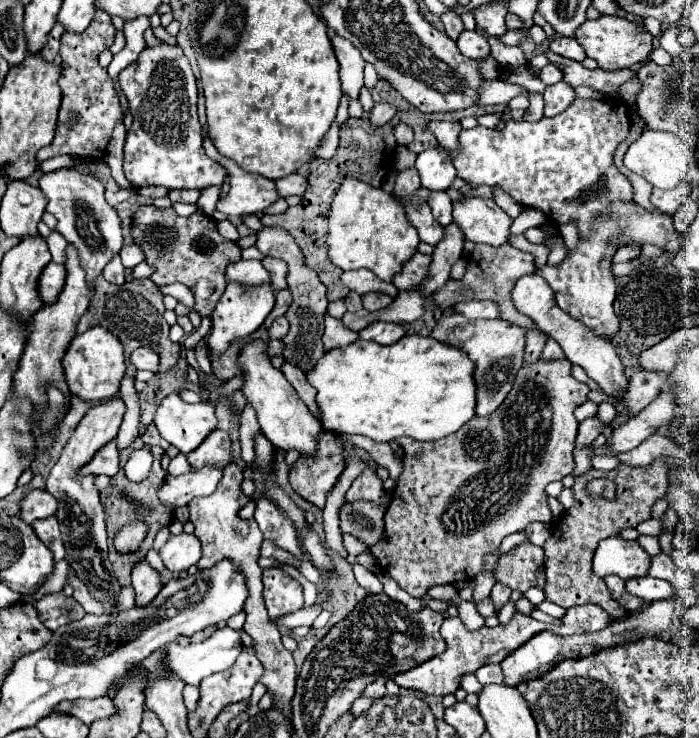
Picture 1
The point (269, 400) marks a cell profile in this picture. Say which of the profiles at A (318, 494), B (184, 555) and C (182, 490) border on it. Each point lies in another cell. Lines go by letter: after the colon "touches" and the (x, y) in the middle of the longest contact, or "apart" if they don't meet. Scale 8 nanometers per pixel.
A: touches (317, 448)
B: apart
C: apart

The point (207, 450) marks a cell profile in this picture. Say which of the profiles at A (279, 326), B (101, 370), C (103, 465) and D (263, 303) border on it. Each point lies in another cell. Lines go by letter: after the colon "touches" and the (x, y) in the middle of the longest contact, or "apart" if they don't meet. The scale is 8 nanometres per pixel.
A: apart
B: apart
C: apart
D: apart

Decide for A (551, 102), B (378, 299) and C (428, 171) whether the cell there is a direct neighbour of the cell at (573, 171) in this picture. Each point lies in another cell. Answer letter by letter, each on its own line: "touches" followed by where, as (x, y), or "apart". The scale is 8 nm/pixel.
A: touches (562, 111)
B: apart
C: touches (453, 163)

